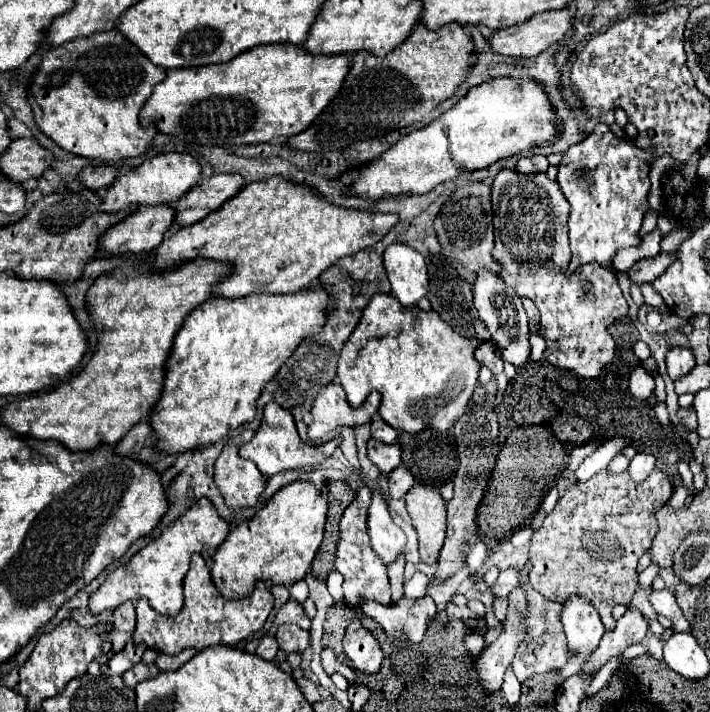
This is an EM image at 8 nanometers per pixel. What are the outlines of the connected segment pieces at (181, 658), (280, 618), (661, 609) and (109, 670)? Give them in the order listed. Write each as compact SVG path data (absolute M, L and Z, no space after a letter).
M186 648L186 650L182 650L180 654L176 654L176 656L168 656L168 654L160 654L158 658L156 658L156 666L164 672L164 670L178 670L182 664L186 664L192 656L196 654L196 650L194 648Z
M292 598L276 614L276 624L286 624L286 622L298 624L302 630L310 630L310 618L306 616L302 604Z
M668 590L652 592L652 594L648 596L648 600L650 600L652 608L654 608L658 614L670 618L670 620L676 624L676 632L690 632L690 624L688 624L688 620L682 616L682 610L680 610L680 606L676 604L676 598L674 598L672 592L668 592Z
M126 644L126 648L122 652L116 652L106 664L100 666L100 670L106 676L114 676L114 674L124 674L128 668L132 668L132 656L134 656L134 648L132 644Z

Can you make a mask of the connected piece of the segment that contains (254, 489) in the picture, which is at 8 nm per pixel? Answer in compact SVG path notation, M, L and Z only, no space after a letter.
M244 430L242 434L232 436L214 464L214 482L220 488L228 508L234 512L254 506L266 486L266 478L260 474L256 464L238 456L238 448L252 436L254 430Z

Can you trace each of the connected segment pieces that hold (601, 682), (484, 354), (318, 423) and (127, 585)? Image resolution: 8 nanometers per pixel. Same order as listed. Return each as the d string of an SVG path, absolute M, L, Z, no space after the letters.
M612 658L612 660L610 660L594 678L592 678L592 682L590 682L588 690L586 690L586 696L598 694L598 692L608 684L608 680L610 680L610 676L614 674L614 670L618 668L618 664L620 664L620 658Z
M484 340L476 350L476 360L484 366L488 366L494 374L502 370L502 358L498 356L498 346L492 340Z
M334 380L324 388L320 388L314 400L314 406L310 410L310 414L314 414L314 422L310 422L308 426L308 438L320 440L340 426L354 428L360 424L368 424L378 406L380 406L380 394L372 390L360 408L350 408L340 382Z
M204 498L196 500L184 514L180 514L180 516L176 518L176 522L174 522L172 526L166 526L166 528L162 530L160 538L152 540L148 546L144 546L140 552L136 552L126 564L122 564L122 566L118 566L118 568L114 568L114 570L108 572L104 584L90 596L90 610L92 610L92 614L100 614L100 612L104 612L104 610L116 610L116 608L118 608L122 602L126 602L126 600L136 602L136 600L140 600L140 598L148 598L150 606L152 606L158 614L176 616L176 614L182 610L182 600L184 600L184 596L182 596L182 580L184 580L184 576L186 576L186 572L188 572L190 556L192 556L194 552L198 552L198 554L214 554L216 548L218 548L218 546L224 542L224 538L228 536L230 528L232 528L232 526L228 524L228 520L224 520L224 518L216 512L216 508L212 508L212 504L208 504L208 500L204 500Z

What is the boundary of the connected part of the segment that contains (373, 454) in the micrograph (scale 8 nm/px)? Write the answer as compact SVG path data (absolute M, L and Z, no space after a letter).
M368 440L368 458L380 468L382 474L388 474L400 464L400 446L384 444L380 440Z

